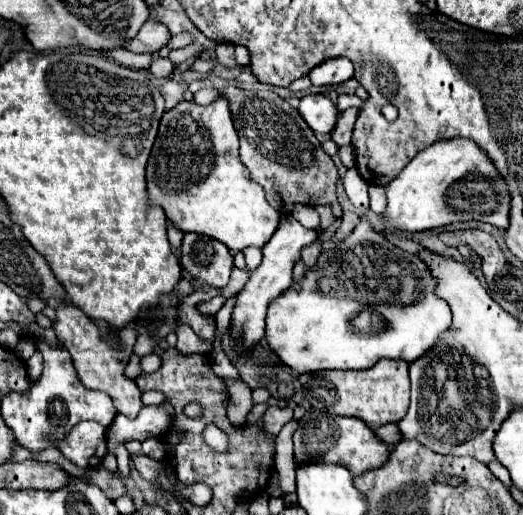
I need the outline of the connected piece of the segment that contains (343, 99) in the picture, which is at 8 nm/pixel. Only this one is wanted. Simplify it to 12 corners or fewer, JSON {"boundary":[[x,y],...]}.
{"boundary":[[341,94],[337,100],[339,112],[347,110],[349,106],[363,106],[359,96]]}

